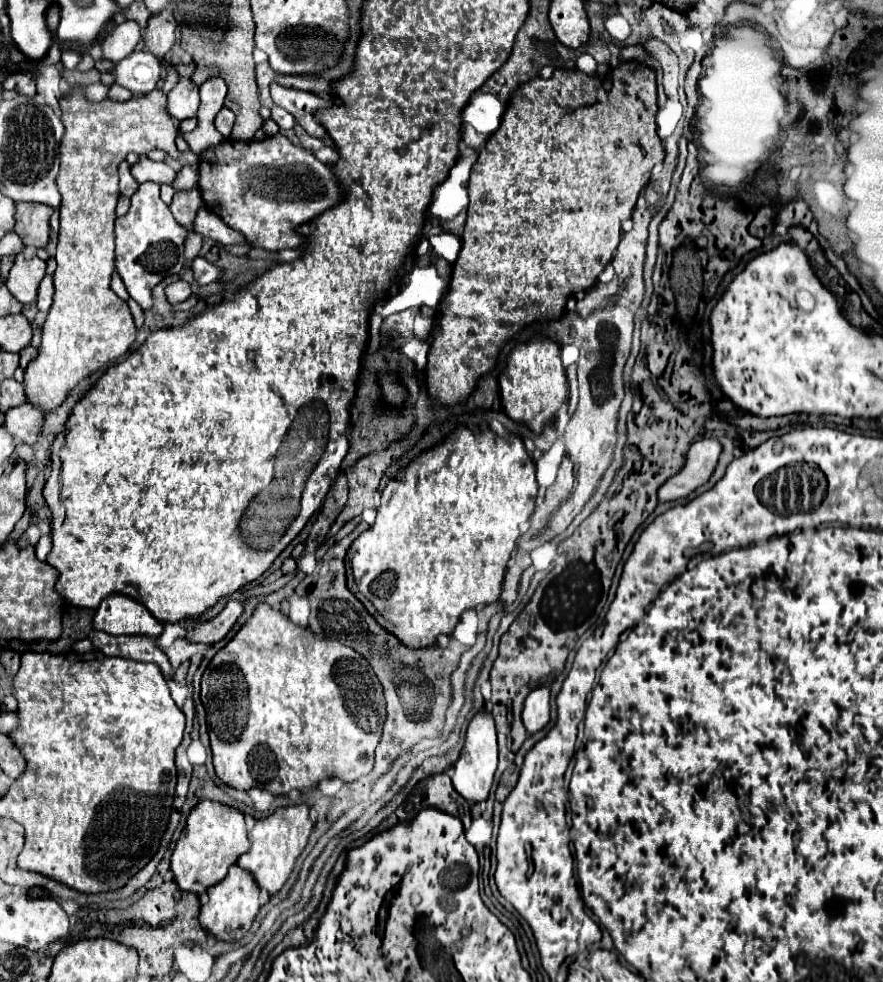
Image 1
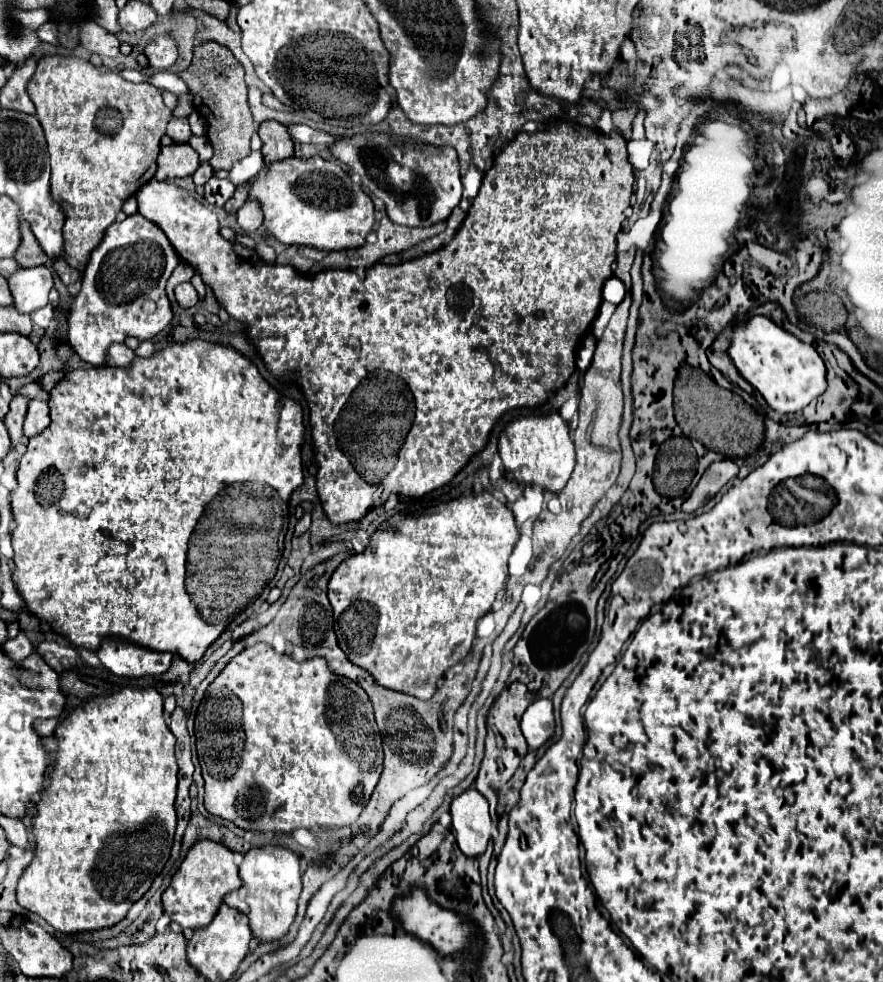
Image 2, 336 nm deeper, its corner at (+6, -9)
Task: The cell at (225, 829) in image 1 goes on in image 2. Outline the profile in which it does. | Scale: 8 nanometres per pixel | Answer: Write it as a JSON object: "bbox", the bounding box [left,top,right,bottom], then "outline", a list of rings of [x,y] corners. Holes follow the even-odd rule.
{"bbox":[163,840,241,930],"outline":[[[197,840],[189,848],[185,860],[181,862],[179,870],[173,874],[171,884],[163,894],[163,910],[181,928],[195,930],[195,928],[207,926],[213,920],[223,896],[239,886],[241,886],[241,880],[239,880],[237,864],[233,860],[233,852],[221,842]]]}

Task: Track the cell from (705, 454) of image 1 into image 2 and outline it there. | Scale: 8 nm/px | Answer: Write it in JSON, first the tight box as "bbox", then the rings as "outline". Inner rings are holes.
{"bbox":[683,458,739,512],"outline":[[[723,458],[719,462],[713,462],[703,472],[699,484],[693,488],[689,498],[683,502],[683,512],[695,512],[709,498],[713,498],[731,478],[735,478],[737,472],[739,472],[739,466],[731,458]]]}

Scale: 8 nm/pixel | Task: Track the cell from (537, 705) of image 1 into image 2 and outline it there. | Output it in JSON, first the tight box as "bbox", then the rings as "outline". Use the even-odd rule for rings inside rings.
{"bbox":[521,698,555,750],"outline":[[[541,698],[525,710],[521,718],[521,730],[529,748],[533,750],[537,750],[553,736],[555,720],[553,720],[553,704],[549,698]]]}

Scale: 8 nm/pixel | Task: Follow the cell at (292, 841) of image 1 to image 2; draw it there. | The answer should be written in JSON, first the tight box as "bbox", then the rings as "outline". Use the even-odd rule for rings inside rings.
{"bbox":[223,846,301,942],"outline":[[[261,846],[251,848],[239,866],[241,888],[225,894],[223,902],[237,908],[249,916],[249,926],[261,942],[279,940],[287,934],[291,922],[295,920],[297,900],[301,894],[301,870],[299,856],[283,846]]]}

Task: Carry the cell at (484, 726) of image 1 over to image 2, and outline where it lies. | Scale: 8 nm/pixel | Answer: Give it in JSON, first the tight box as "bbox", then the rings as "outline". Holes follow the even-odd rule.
{"bbox":[451,788,491,856],"outline":[[[467,788],[463,794],[451,800],[453,830],[457,832],[457,844],[465,856],[479,856],[485,852],[491,838],[489,802],[475,788]]]}

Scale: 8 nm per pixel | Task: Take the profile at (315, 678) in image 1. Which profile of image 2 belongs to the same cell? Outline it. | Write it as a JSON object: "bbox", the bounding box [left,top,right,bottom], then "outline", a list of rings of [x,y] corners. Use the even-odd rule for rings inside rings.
{"bbox":[195,644,383,832],"outline":[[[253,644],[247,646],[241,654],[237,654],[209,684],[201,706],[197,708],[195,716],[195,736],[197,736],[197,756],[203,768],[205,778],[205,808],[213,816],[221,816],[243,830],[257,830],[257,832],[293,832],[295,828],[315,828],[315,826],[347,826],[353,824],[363,806],[369,802],[373,788],[377,786],[379,774],[383,770],[383,748],[381,748],[381,734],[377,730],[373,704],[365,690],[359,684],[349,682],[347,678],[335,676],[323,658],[309,658],[303,662],[293,660],[287,654],[277,654],[269,644]]]}

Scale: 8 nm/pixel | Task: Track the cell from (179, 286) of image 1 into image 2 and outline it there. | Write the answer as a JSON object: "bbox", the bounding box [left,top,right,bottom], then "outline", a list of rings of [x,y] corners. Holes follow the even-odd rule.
{"bbox":[175,282,199,308],"outline":[[[185,282],[185,284],[179,284],[177,288],[175,288],[175,298],[177,298],[177,304],[181,306],[181,308],[191,308],[191,306],[195,306],[199,300],[197,300],[197,292],[195,292],[195,288],[189,284],[189,282]]]}

